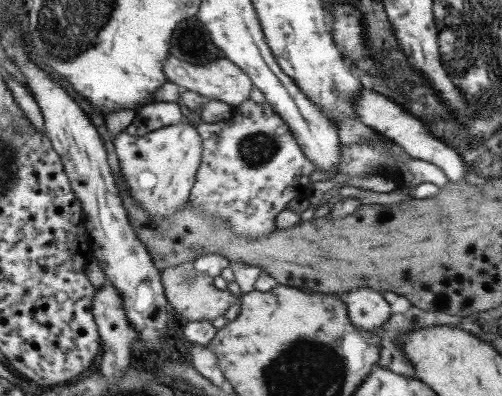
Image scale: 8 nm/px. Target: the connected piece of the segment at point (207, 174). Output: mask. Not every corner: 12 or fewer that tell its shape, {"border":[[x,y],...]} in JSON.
{"border":[[269,103],[197,127],[190,202],[248,240],[317,167]]}

